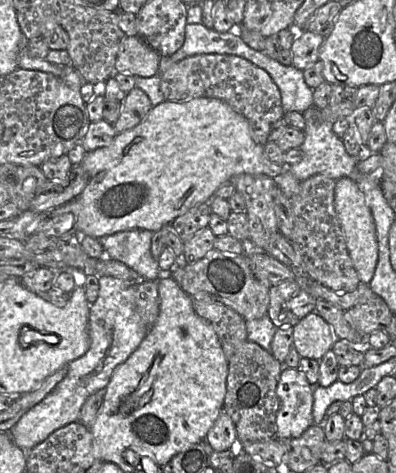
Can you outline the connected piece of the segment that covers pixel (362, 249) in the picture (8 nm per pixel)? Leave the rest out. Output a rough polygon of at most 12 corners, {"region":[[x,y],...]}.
{"region":[[348,177],[336,180],[335,210],[362,283],[378,262],[365,195]]}

